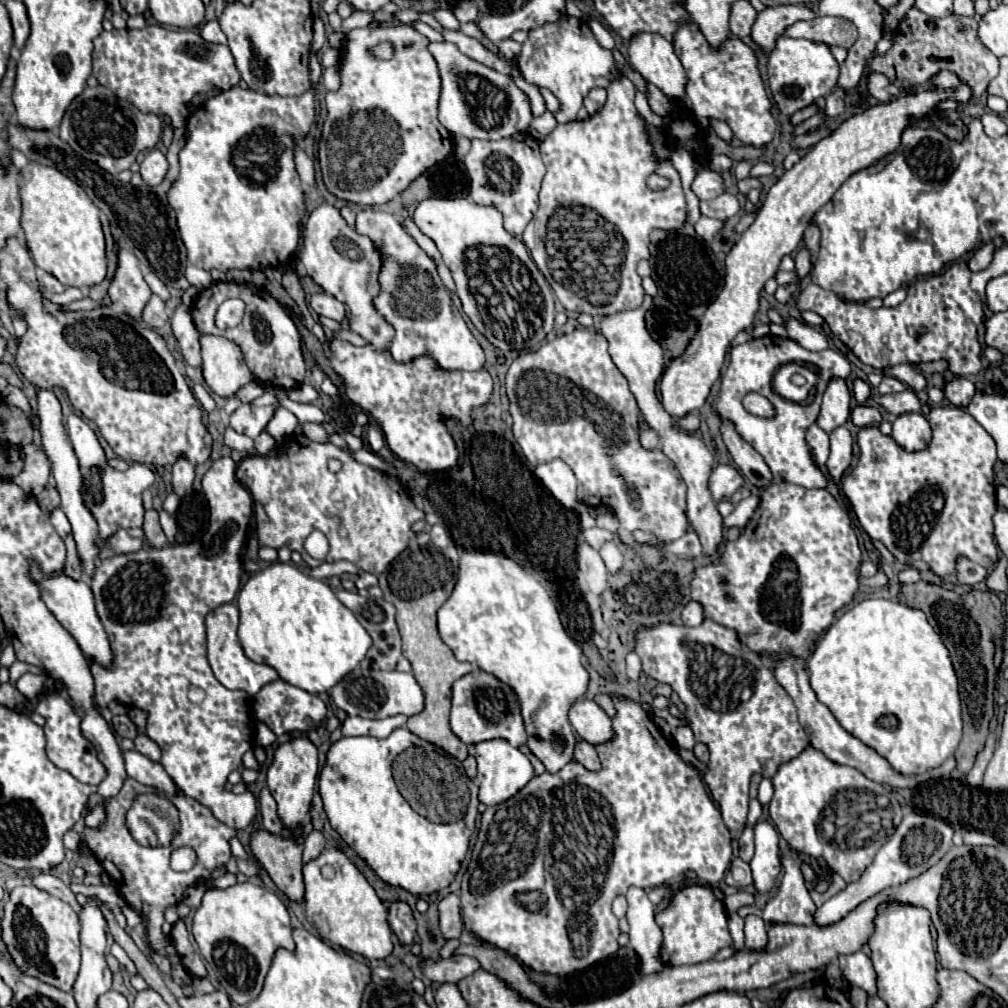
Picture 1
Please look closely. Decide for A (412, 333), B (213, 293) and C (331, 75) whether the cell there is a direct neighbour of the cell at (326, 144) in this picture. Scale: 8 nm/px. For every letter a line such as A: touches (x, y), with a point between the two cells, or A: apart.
A: touches (370, 205)
B: apart
C: touches (340, 82)

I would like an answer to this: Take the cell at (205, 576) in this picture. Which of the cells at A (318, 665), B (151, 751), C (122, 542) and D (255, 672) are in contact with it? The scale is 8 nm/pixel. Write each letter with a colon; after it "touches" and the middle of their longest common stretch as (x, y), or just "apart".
A: touches (239, 588)
B: touches (156, 744)
C: touches (131, 552)
D: touches (207, 652)

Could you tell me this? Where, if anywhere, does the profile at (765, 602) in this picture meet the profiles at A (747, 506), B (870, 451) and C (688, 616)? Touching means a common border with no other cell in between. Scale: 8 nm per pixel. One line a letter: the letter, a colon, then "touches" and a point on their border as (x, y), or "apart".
A: touches (752, 513)
B: touches (850, 513)
C: touches (700, 604)

